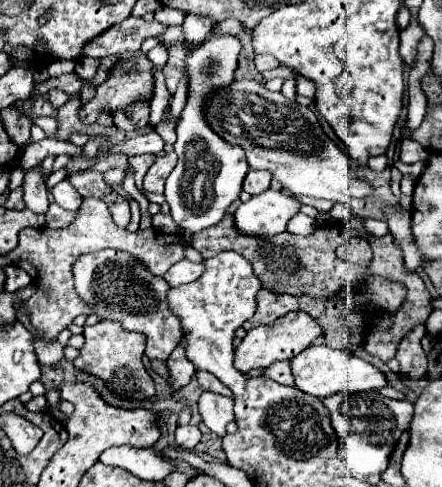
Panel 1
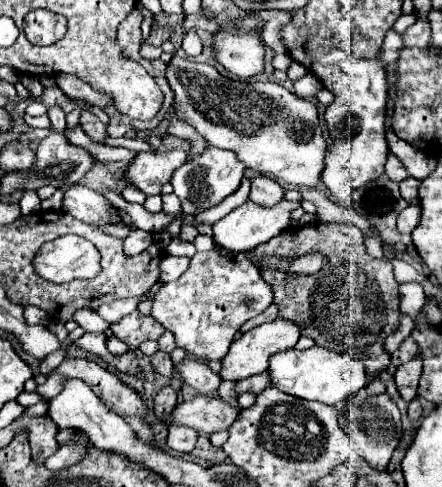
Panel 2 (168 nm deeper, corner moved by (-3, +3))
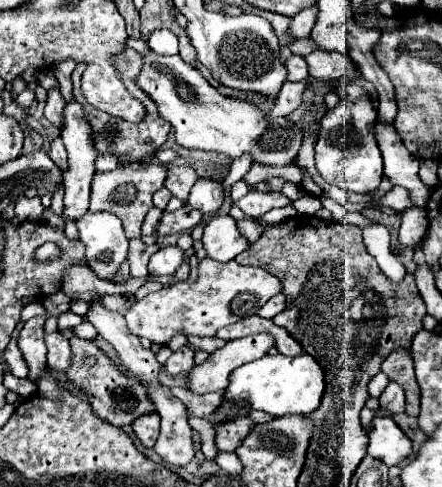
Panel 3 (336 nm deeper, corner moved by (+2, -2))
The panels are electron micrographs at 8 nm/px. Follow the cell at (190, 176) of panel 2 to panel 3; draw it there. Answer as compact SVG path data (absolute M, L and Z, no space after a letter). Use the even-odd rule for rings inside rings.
M199 177L191 189L189 205L201 213L215 213L223 205L223 187L213 177Z

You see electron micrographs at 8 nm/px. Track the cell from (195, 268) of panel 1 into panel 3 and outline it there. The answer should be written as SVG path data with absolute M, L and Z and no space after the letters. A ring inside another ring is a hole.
M177 245L163 247L149 259L149 273L151 275L173 275L183 261L183 251Z

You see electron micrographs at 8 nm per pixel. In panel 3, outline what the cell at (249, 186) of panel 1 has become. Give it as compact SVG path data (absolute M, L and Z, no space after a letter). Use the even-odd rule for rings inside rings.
M249 191L245 197L241 197L237 201L237 207L249 215L251 219L257 219L257 217L263 217L267 211L275 209L275 207L285 207L285 205L291 205L293 201L289 197L285 197L283 193L261 193L261 191Z

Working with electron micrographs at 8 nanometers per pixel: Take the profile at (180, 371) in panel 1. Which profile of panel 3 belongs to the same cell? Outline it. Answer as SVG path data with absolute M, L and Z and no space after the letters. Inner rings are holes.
M147 415L141 417L133 423L133 431L137 435L137 439L145 445L145 447L153 447L159 435L159 415Z

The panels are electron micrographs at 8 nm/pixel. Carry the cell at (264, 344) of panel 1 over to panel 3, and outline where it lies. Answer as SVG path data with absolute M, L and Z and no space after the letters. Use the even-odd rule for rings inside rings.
M247 335L243 339L235 339L225 343L221 349L211 353L205 363L195 365L187 375L187 389L193 395L223 391L229 383L229 373L243 363L261 359L275 345L269 335Z

